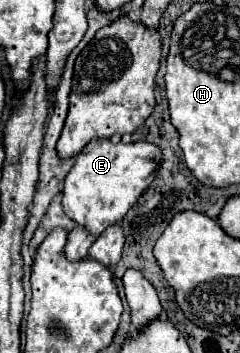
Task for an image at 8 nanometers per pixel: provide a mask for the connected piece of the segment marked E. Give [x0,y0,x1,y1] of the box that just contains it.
[62,138,160,262]

